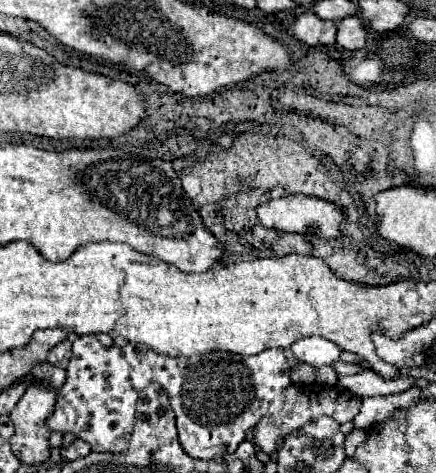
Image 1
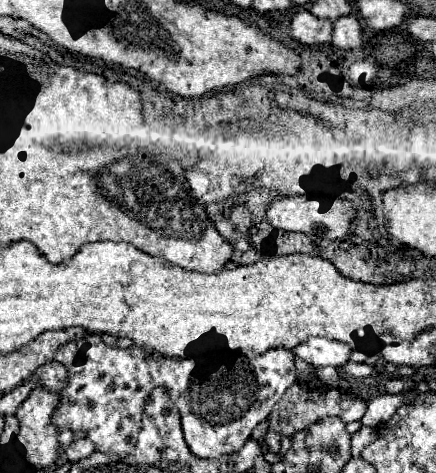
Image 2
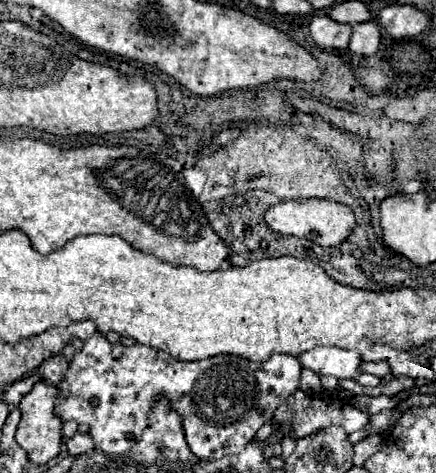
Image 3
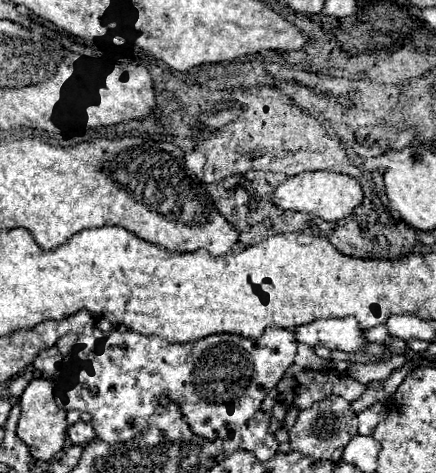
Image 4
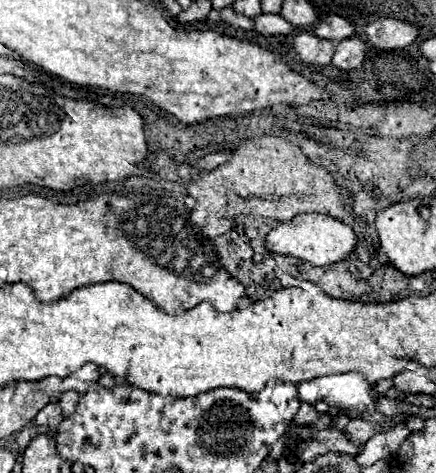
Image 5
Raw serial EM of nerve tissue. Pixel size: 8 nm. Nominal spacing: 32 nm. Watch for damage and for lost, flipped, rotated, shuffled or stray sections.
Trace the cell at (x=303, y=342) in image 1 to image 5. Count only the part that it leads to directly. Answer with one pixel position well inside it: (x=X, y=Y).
(x=351, y=393)

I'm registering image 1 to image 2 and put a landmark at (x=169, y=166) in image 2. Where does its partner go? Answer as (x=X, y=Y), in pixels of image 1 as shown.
(x=163, y=167)

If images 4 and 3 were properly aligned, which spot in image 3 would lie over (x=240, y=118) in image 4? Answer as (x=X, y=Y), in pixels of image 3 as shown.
(x=243, y=137)

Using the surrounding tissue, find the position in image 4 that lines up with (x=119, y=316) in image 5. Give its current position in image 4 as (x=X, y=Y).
(x=117, y=262)

